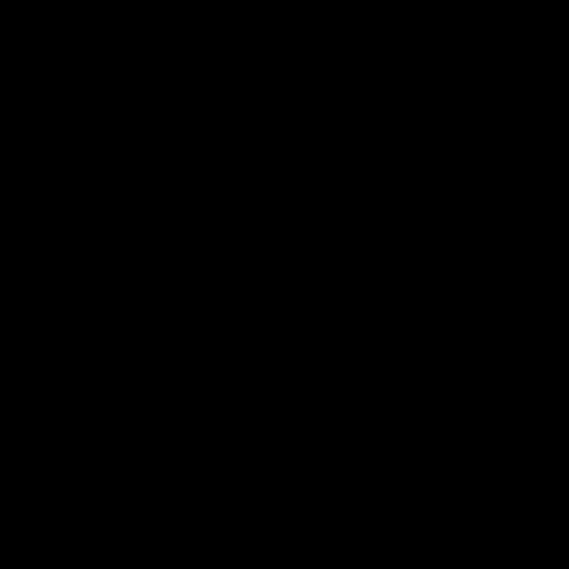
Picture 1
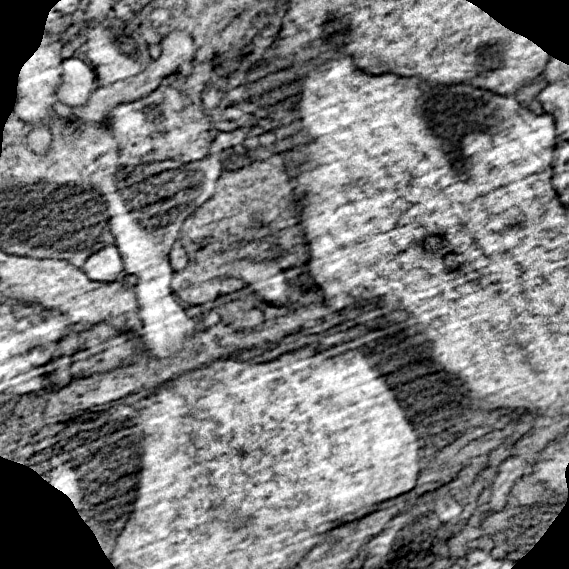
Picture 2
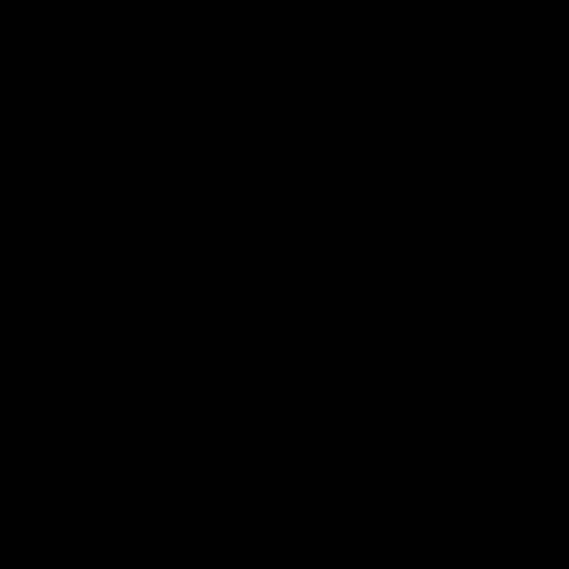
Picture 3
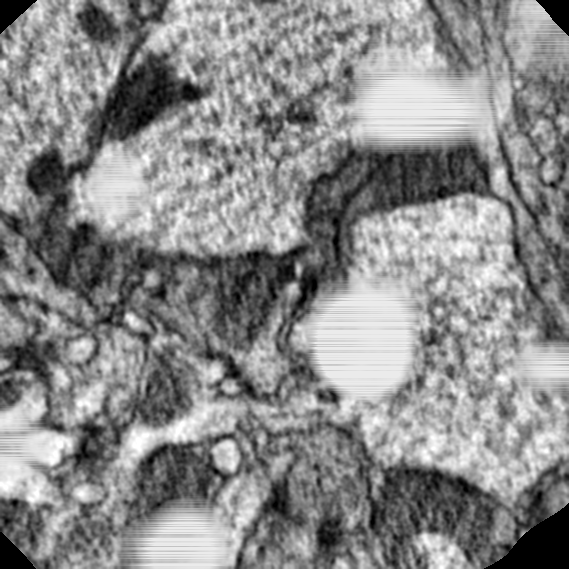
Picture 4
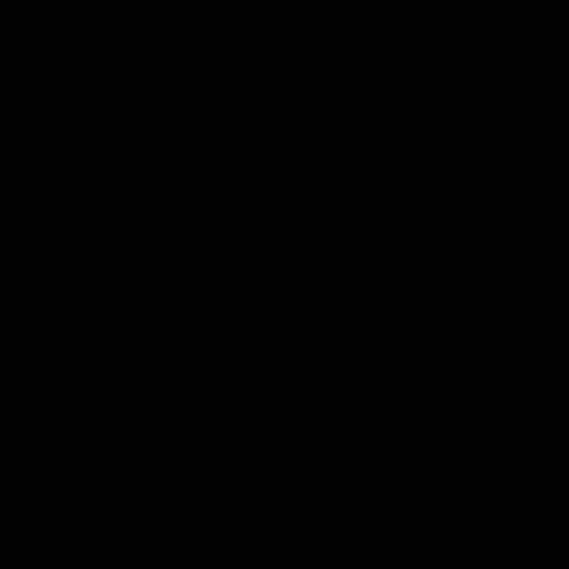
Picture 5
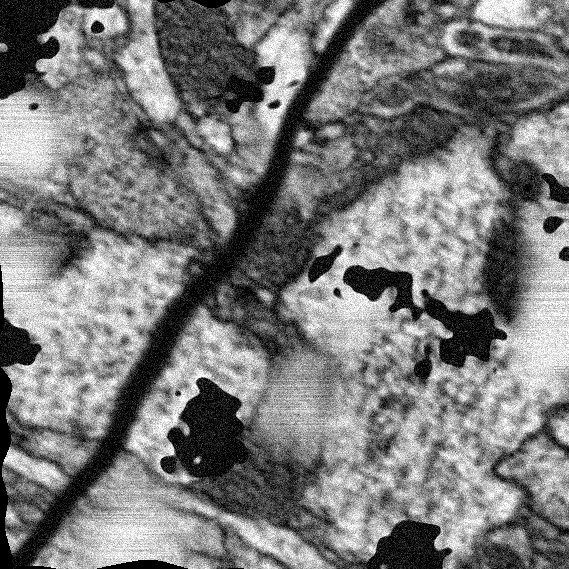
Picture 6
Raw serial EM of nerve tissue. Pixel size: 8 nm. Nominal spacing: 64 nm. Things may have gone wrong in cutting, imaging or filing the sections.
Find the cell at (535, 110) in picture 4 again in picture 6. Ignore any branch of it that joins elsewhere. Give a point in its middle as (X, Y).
(248, 561)

